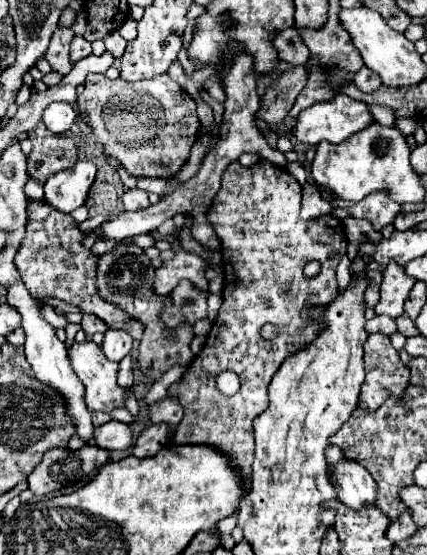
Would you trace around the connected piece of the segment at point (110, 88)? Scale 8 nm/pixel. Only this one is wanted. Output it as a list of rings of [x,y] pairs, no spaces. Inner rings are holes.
[[[89,75],[85,81],[85,91],[77,97],[79,111],[85,113],[85,123],[97,147],[115,157],[133,177],[173,177],[179,173],[183,163],[189,159],[189,151],[195,143],[197,131],[201,127],[197,119],[197,105],[193,97],[169,79],[169,75],[159,75],[151,81],[127,83],[123,79],[107,79],[105,75]]]

